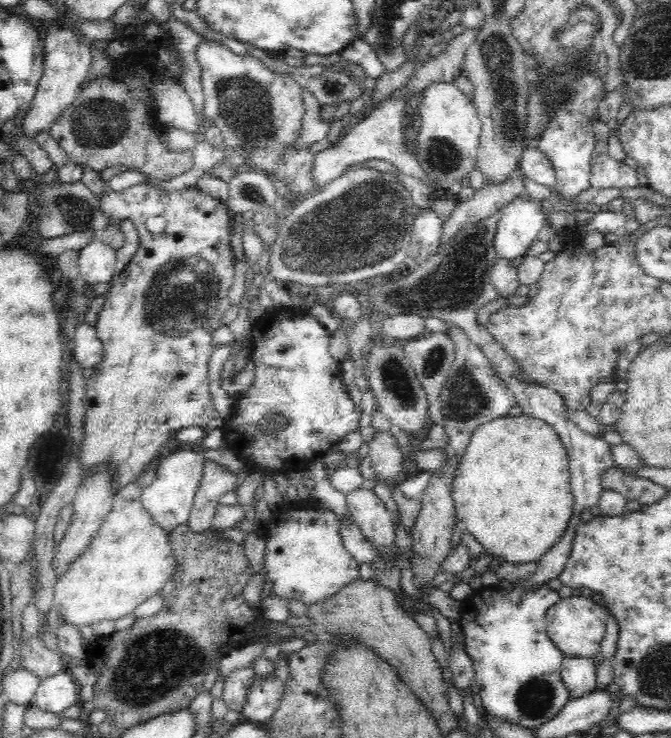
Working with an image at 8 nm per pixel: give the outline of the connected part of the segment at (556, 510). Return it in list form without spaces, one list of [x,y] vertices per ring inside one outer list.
[[[524,412],[521,413],[520,416],[499,416],[495,419],[483,422],[469,435],[468,444],[465,446],[463,453],[459,456],[459,463],[455,470],[456,476],[454,476],[454,481],[452,482],[451,497],[455,504],[455,518],[459,523],[465,524],[467,528],[466,531],[474,540],[482,544],[488,553],[500,556],[500,560],[514,563],[539,560],[548,548],[552,546],[552,543],[562,534],[571,513],[572,497],[569,495],[569,458],[561,438],[547,422]]]

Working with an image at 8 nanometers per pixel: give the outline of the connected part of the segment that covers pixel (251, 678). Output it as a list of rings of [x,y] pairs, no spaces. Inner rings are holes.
[[[252,665],[234,669],[225,676],[224,693],[222,699],[229,709],[242,711],[248,696],[251,694],[251,686],[259,680]]]

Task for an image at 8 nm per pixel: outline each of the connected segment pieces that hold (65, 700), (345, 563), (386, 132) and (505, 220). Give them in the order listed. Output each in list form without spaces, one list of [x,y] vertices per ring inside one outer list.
[[[63,667],[56,674],[40,681],[34,704],[42,711],[56,715],[63,714],[68,708],[79,704],[80,686],[73,676]]]
[[[321,506],[319,511],[289,512],[288,518],[280,522],[280,530],[268,532],[268,538],[264,538],[266,548],[258,562],[258,570],[251,570],[252,578],[262,580],[262,584],[272,586],[271,596],[286,600],[286,602],[304,602],[308,607],[325,602],[340,592],[344,586],[360,579],[360,564],[358,564],[352,553],[344,545],[342,526],[338,516]]]
[[[395,98],[386,99],[384,106],[380,106],[374,114],[370,114],[364,122],[352,127],[348,134],[335,145],[313,155],[309,168],[309,181],[314,191],[325,185],[329,180],[341,173],[344,167],[360,165],[370,159],[380,159],[390,162],[392,166],[404,174],[423,180],[423,171],[416,157],[406,151],[405,139],[402,136],[405,117],[402,110],[406,102],[399,102]]]
[[[517,198],[502,210],[498,233],[495,239],[497,258],[506,262],[524,257],[530,244],[537,239],[539,231],[545,226],[534,202]]]

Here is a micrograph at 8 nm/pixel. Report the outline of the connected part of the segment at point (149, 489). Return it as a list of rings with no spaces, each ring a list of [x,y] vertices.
[[[192,450],[177,451],[161,460],[154,482],[142,488],[142,500],[144,507],[162,528],[173,531],[187,524],[207,462],[204,454]]]

